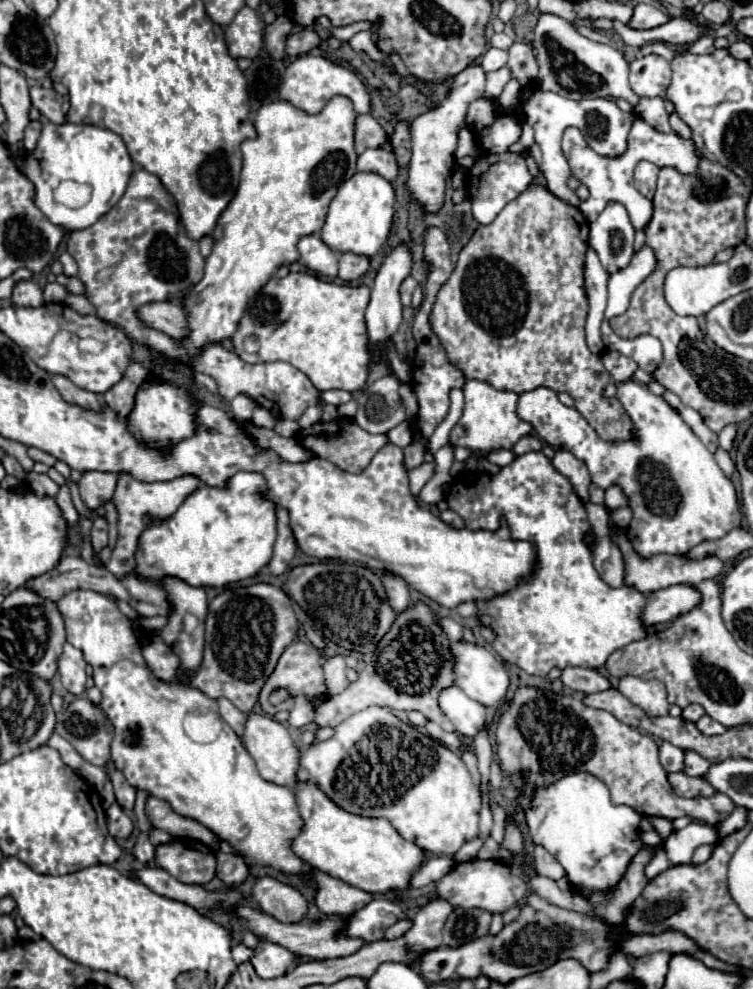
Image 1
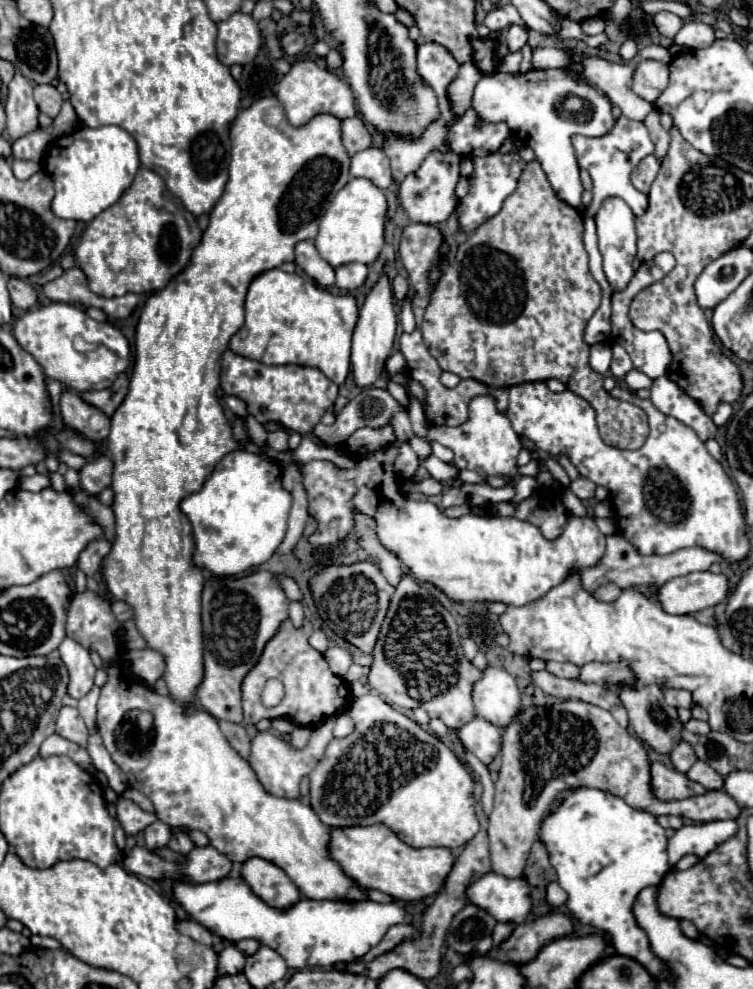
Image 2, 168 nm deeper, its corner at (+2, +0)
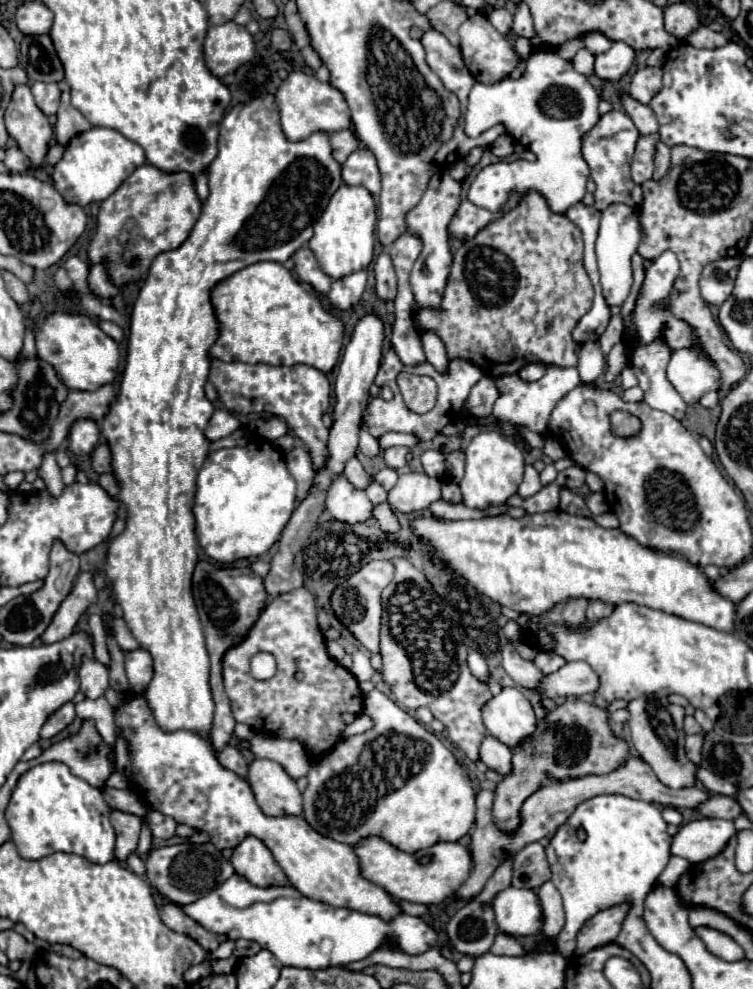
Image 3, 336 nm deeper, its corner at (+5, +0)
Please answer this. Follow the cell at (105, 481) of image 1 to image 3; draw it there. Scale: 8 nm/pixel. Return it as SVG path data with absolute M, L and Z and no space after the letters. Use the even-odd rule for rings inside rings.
M101 443L95 447L93 457L91 457L91 465L97 473L109 473L111 471L111 449L107 443Z

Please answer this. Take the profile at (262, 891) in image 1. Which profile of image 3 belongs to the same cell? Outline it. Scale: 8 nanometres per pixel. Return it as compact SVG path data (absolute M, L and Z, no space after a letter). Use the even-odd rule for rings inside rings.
M253 835L245 837L231 855L231 863L235 867L235 873L245 877L249 883L257 887L269 887L269 885L285 885L287 877L283 869L273 859L271 851L265 847L265 843Z

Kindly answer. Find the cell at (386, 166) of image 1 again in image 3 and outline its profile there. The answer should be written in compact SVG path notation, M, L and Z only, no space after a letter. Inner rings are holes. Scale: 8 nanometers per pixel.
M359 147L357 151L353 151L341 167L341 177L345 185L365 187L373 197L379 197L379 191L381 191L379 169L369 149Z

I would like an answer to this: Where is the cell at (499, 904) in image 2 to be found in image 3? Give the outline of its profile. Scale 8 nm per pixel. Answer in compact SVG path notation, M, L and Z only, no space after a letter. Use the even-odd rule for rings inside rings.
M509 887L493 899L499 931L511 937L539 935L543 929L543 913L537 895L531 889Z

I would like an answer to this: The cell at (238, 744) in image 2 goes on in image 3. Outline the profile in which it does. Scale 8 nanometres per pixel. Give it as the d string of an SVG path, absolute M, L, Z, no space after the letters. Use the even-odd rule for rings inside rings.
M227 745L227 747L219 753L217 759L219 759L219 763L221 763L225 769L233 771L233 773L235 773L237 777L241 777L241 779L247 779L247 763L245 763L241 751L239 751L235 745Z

